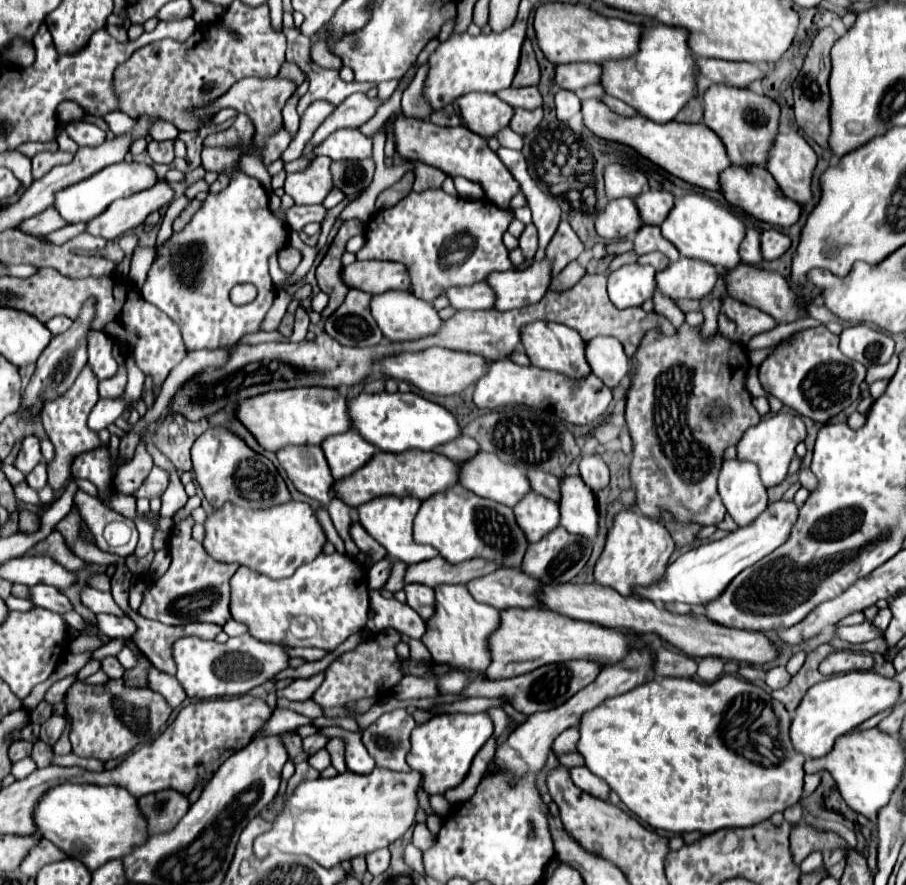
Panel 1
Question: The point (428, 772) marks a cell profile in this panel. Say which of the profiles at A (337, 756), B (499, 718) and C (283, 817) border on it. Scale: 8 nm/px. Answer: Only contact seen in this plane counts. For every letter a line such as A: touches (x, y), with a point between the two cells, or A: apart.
A: apart
B: touches (492, 723)
C: touches (421, 775)

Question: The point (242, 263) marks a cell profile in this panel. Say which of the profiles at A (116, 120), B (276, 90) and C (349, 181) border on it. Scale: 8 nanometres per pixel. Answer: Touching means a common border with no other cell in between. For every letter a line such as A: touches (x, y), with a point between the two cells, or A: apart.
A: apart
B: touches (255, 142)
C: apart

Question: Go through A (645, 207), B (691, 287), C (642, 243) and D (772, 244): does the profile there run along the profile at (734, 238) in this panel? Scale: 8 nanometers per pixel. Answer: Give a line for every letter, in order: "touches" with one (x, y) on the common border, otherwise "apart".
A: touches (669, 212)
B: touches (702, 261)
C: touches (669, 241)
D: apart

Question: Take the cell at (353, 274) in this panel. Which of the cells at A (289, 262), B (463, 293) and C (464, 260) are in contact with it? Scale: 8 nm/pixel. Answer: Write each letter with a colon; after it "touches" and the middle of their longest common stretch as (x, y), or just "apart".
A: apart
B: apart
C: touches (392, 261)

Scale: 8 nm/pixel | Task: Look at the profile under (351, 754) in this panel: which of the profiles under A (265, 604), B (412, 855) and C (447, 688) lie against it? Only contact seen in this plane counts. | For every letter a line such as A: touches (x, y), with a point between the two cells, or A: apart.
A: apart
B: apart
C: apart

